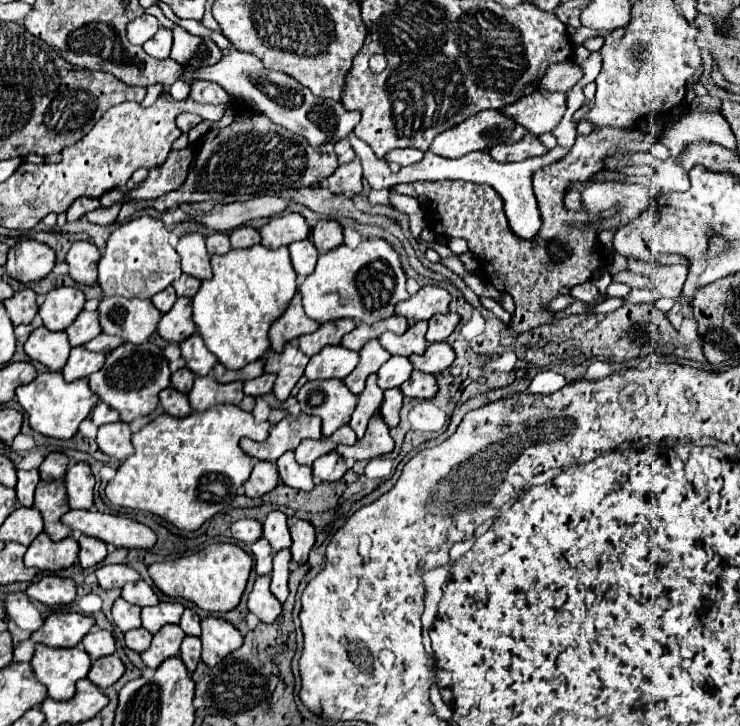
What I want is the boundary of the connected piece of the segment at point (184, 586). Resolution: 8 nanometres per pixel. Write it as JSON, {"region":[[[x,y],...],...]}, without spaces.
{"region":[[[217,542],[191,556],[153,562],[149,566],[149,576],[155,582],[155,586],[167,596],[191,600],[207,612],[227,612],[239,604],[241,594],[247,586],[251,566],[251,556],[243,548],[239,548],[233,542]]]}

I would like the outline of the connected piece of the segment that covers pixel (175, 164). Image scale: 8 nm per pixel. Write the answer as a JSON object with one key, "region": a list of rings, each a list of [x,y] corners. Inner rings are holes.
{"region":[[[191,148],[169,152],[167,162],[151,168],[149,176],[141,184],[137,184],[133,190],[129,190],[127,196],[135,200],[151,200],[151,198],[159,198],[161,194],[179,188],[187,178],[191,160],[193,160]]]}

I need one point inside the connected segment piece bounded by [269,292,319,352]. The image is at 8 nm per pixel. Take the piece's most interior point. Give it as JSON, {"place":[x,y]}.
{"place":[295,323]}

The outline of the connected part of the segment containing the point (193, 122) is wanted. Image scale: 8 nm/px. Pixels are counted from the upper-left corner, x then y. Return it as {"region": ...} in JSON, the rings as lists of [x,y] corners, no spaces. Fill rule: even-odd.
{"region":[[[181,113],[177,116],[177,126],[183,130],[183,132],[189,132],[193,126],[197,126],[201,122],[201,118],[194,113]]]}

